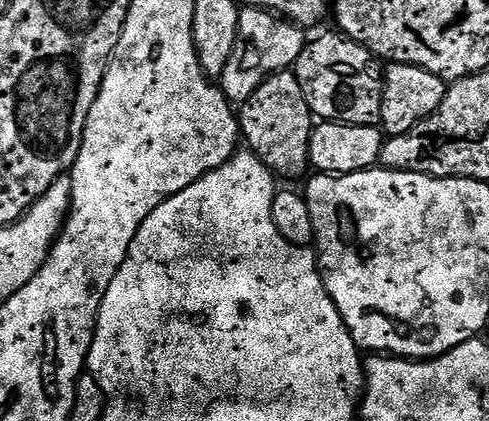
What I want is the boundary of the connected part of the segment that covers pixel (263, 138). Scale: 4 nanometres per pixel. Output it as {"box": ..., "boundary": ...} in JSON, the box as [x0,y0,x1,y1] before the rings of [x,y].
{"box":[239,70,315,180],"boundary":[[[292,70],[280,71],[264,79],[259,89],[239,107],[240,138],[249,142],[246,143],[248,150],[257,155],[278,180],[306,178],[305,170],[308,172],[311,167],[309,146],[314,126],[315,116]]]}

